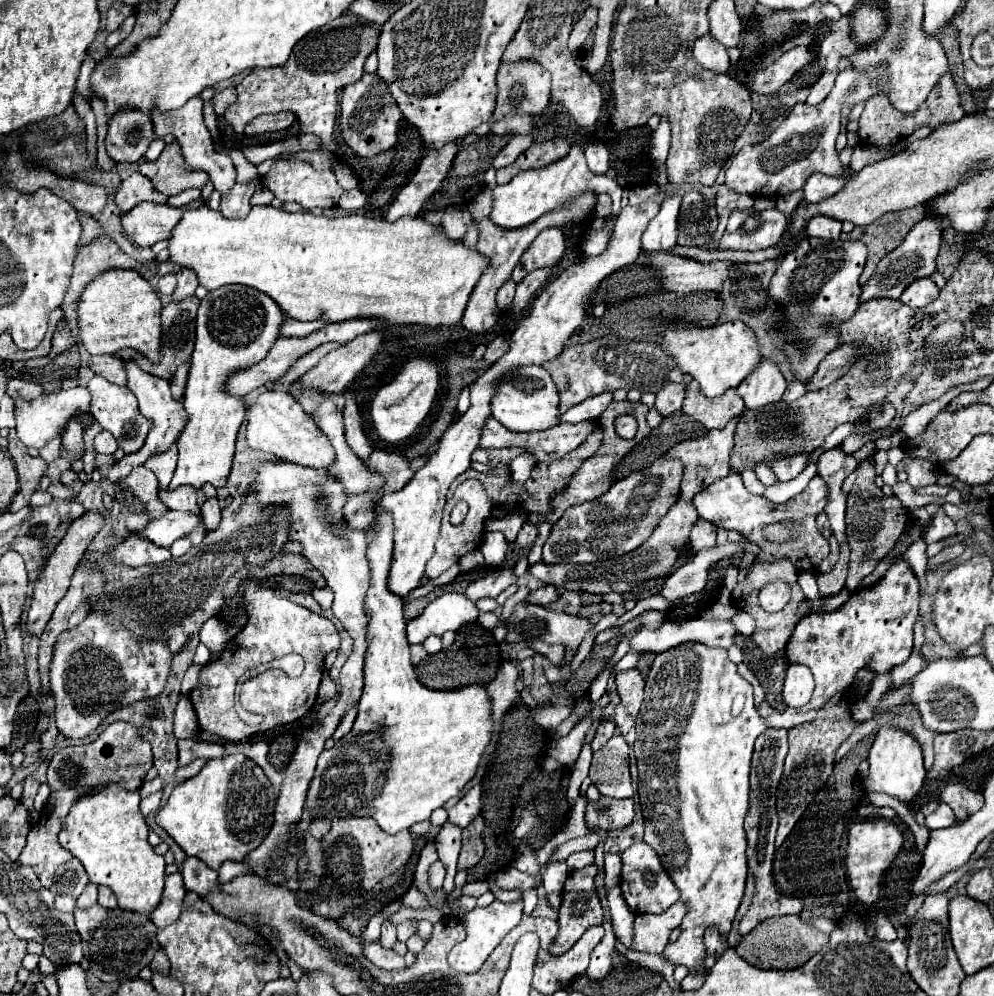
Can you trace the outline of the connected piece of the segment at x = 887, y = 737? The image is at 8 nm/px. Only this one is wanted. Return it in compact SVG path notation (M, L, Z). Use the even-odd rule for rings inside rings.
M884 726L880 728L880 732L876 734L876 740L870 748L870 774L864 780L864 788L868 792L886 792L890 796L896 796L900 802L910 802L918 790L922 788L922 782L926 778L926 768L924 768L924 756L922 756L922 748L918 744L918 740L898 728L898 726Z

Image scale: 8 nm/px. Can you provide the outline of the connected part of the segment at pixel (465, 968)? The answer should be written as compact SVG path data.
M522 900L514 902L514 904L502 904L502 902L494 902L486 908L474 908L470 910L464 918L460 918L462 926L466 928L468 936L464 942L456 944L448 956L448 964L456 970L456 972L476 972L480 970L480 966L484 966L484 962L488 960L488 956L492 954L492 950L502 942L504 934L508 934L512 928L516 928L520 924L522 918Z

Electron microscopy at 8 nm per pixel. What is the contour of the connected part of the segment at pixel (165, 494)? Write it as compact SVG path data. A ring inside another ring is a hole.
M180 486L176 490L160 490L158 498L168 510L184 510L200 514L200 506L196 502L196 490L192 486Z

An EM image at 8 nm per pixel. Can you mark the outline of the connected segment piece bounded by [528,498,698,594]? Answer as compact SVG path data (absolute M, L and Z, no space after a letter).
M676 500L672 510L662 518L658 528L652 532L648 542L644 542L640 548L634 552L628 552L618 558L608 558L608 560L598 560L592 564L544 564L536 562L528 566L528 572L542 580L544 584L554 584L556 588L566 588L566 590L580 590L580 592L592 592L592 594L606 594L606 592L630 592L636 586L640 586L646 580L664 580L664 574L670 572L674 566L678 554L684 550L688 534L692 524L698 520L696 508L692 502L686 500Z

